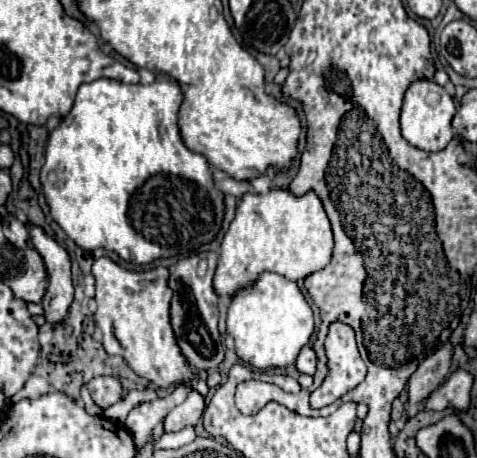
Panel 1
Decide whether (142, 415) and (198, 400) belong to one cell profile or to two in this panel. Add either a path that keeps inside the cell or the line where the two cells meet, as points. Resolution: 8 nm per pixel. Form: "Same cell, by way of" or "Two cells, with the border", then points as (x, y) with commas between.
Two cells, with the border (164, 421), (165, 416), (167, 416), (167, 414), (173, 408), (175, 408), (175, 406), (182, 404), (192, 391)

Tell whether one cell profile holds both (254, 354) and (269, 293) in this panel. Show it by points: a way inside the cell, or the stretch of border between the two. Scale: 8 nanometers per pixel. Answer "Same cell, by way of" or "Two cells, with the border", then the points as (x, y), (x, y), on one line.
Same cell, by way of (260, 355)

